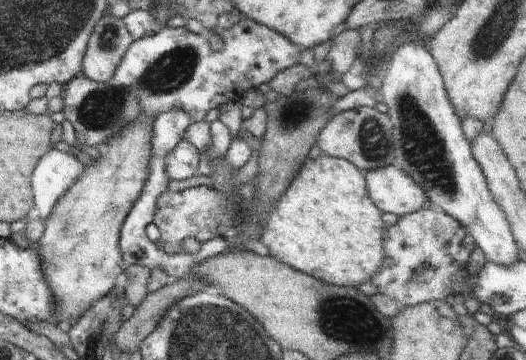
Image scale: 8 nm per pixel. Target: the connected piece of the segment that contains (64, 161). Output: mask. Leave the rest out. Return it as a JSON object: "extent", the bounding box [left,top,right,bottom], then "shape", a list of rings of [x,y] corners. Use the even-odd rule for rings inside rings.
{"extent":[28,149,84,220],"shape":[[[52,149],[40,158],[32,174],[34,206],[28,218],[46,220],[61,194],[80,176],[84,165],[76,156]]]}

